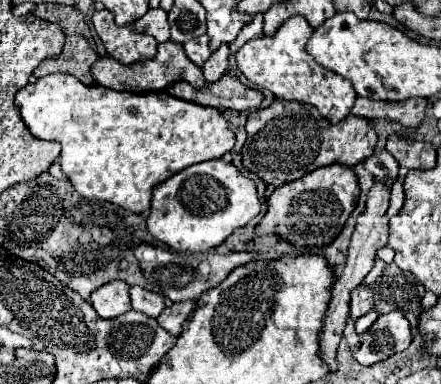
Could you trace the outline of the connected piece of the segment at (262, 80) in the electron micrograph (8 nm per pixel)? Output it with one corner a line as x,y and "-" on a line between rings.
291,16
281,24
281,28
273,36
259,36
249,40
237,54
237,68
245,74
245,78
259,88
267,88
281,100
297,100
305,104
313,104
329,122
341,122
353,108
357,98
353,84
341,78
337,72
323,68
317,64
307,52
307,40
311,38
313,28
305,20
305,16

